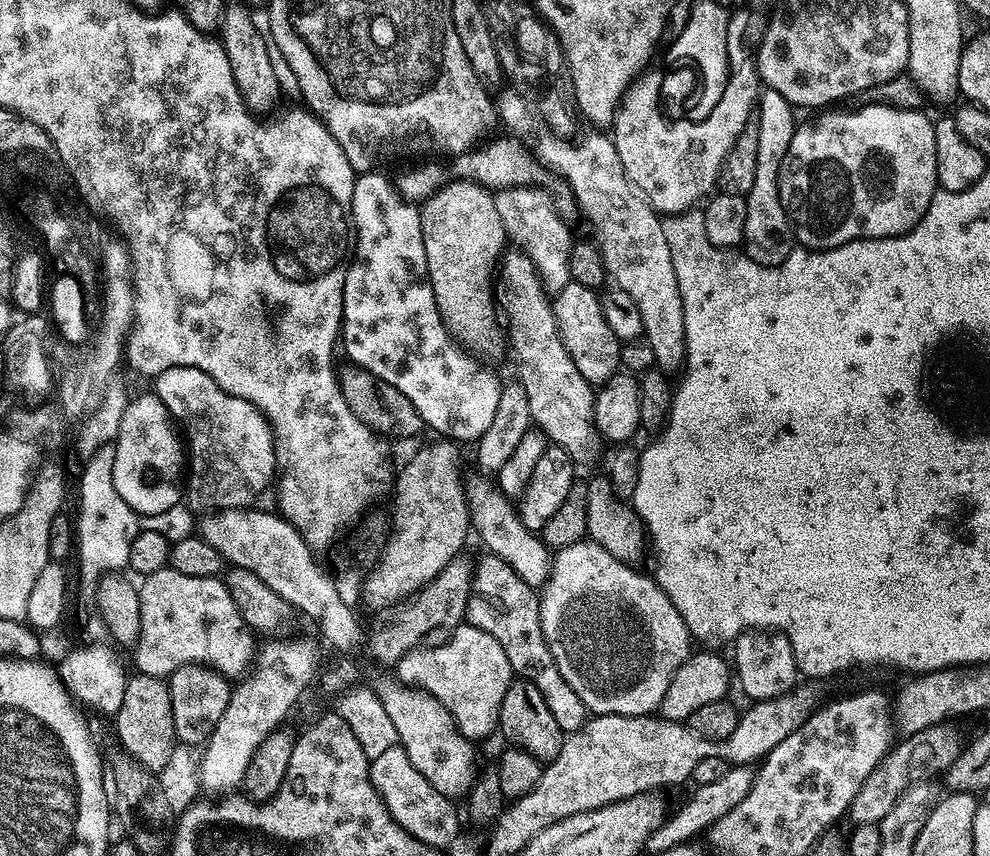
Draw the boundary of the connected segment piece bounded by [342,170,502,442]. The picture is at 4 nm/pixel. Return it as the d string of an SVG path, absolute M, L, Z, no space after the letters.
M373 170L357 175L356 185L354 186L354 198L352 199L352 222L354 225L354 251L352 259L348 265L346 282L344 283L344 318L342 321L342 348L348 355L347 359L360 368L370 370L382 382L390 382L390 386L398 386L410 402L418 410L418 414L423 418L425 425L436 432L441 432L441 437L447 438L452 442L461 442L460 440L471 440L471 442L480 441L490 424L494 419L494 414L498 411L498 402L502 380L499 380L488 368L483 368L481 361L475 355L469 354L461 345L453 340L448 328L442 322L438 314L438 306L434 302L434 290L432 283L428 281L428 267L426 266L426 246L424 245L424 235L422 234L422 222L420 221L420 208L415 203L409 202L400 195L395 183L391 179L387 180L383 176L383 171Z

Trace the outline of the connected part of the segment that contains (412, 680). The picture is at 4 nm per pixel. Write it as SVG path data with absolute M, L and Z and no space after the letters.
M467 622L452 631L451 636L443 644L421 646L405 652L399 660L395 661L394 672L401 682L415 688L424 689L436 697L446 710L456 720L457 729L470 741L480 742L483 736L488 736L497 731L500 723L502 700L514 679L510 662L506 658L506 650L493 636L486 634L486 630L478 630Z

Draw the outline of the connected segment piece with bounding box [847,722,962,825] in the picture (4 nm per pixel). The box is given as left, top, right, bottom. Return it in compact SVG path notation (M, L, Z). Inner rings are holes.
M948 722L935 724L926 730L915 732L913 736L904 736L900 745L897 743L885 754L879 766L870 774L870 778L862 782L854 802L847 810L847 815L852 816L851 823L853 825L879 824L882 818L886 818L886 814L890 814L894 802L898 802L898 798L911 784L928 782L947 772L954 758L958 758L962 747L960 732L956 728L951 728L952 726Z

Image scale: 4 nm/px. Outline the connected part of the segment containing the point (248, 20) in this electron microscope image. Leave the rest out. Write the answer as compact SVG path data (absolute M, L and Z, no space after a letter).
M229 3L224 9L224 21L218 29L219 39L224 46L224 53L230 62L230 74L234 74L234 82L238 86L238 94L244 100L248 111L253 114L264 114L282 100L278 86L278 78L274 75L274 66L270 66L270 54L266 46L269 37L254 26L253 9L243 8L240 4Z

